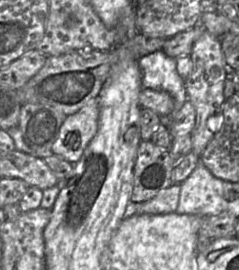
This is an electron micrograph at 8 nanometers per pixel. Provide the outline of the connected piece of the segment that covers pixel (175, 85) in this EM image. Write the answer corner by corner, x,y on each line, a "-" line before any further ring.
157,50
141,57
138,65
142,74
142,87
168,92
174,100
173,112
179,111
187,100
185,80
176,69
176,58

